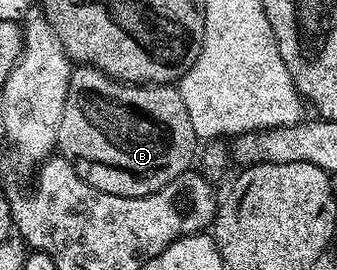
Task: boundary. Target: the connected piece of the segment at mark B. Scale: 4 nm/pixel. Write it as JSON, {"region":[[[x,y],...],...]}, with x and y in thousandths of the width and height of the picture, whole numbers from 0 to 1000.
{"region":[[[228,241],[208,281],[208,326],[196,356],[196,400],[184,400],[184,459],[172,459],[172,504],[166,533],[175,567],[211,600],[234,659],[252,659],[279,696],[291,696],[318,719],[362,726],[365,733],[418,733],[436,719],[469,711],[504,667],[540,652],[573,611],[570,581],[582,570],[588,515],[576,489],[576,459],[564,459],[564,426],[552,415],[552,385],[540,385],[540,356],[531,330],[510,311],[383,311],[377,304],[347,304],[306,274],[291,252]]]}

